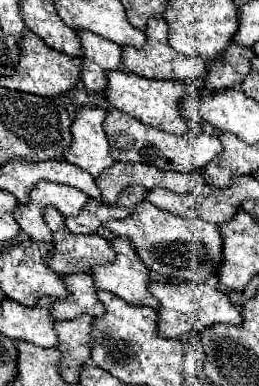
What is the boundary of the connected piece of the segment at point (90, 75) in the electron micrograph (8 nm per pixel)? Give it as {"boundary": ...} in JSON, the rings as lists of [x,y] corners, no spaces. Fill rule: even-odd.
{"boundary":[[[79,31],[83,45],[83,77],[81,81],[93,93],[105,93],[107,73],[121,69],[121,47],[91,31]]]}

